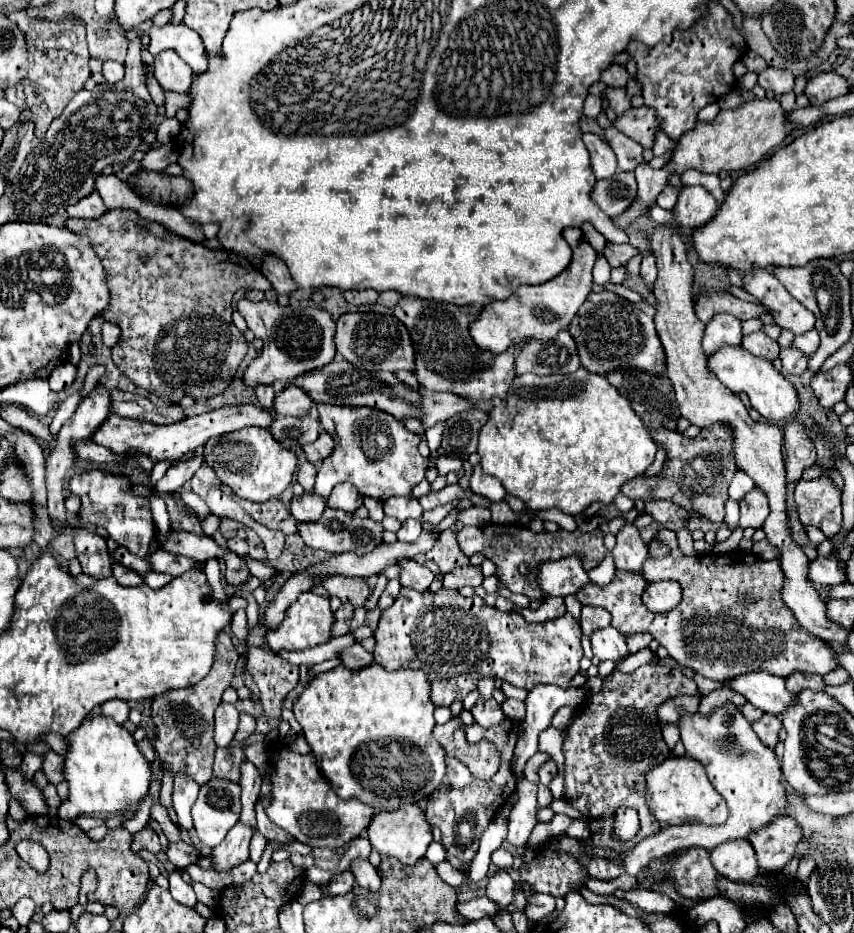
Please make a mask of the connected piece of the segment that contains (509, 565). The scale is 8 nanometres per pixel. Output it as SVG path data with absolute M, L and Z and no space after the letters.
M488 523L488 527L462 527L458 533L458 545L466 557L472 557L474 553L482 553L486 559L494 561L496 565L496 577L500 579L502 585L506 585L512 593L524 593L530 599L544 599L546 595L540 595L540 587L536 587L536 579L524 577L524 583L520 585L520 573L516 571L520 563L528 563L528 567L536 567L536 563L546 563L546 561L556 561L564 559L572 553L580 553L584 571L590 571L600 565L600 561L606 557L606 547L604 547L604 533L600 529L592 533L584 533L580 529L576 531L564 531L558 529L554 533L542 531L534 533L522 525L498 525L498 523Z

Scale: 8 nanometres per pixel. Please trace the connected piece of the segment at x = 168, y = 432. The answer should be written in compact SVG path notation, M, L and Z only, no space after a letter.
M232 405L232 407L222 407L218 411L212 413L204 413L204 415L196 415L196 417L188 417L180 423L174 425L152 425L148 421L138 421L138 419L124 419L120 415L108 415L108 419L102 423L102 427L98 427L92 435L92 441L100 443L102 447L108 447L110 451L116 451L118 455L126 455L126 453L140 453L140 455L148 455L152 461L162 461L162 459L178 459L180 455L194 451L198 447L202 447L208 439L212 437L220 437L224 433L230 431L238 431L250 425L256 427L270 427L272 421L276 419L276 415L268 415L262 407L258 405Z

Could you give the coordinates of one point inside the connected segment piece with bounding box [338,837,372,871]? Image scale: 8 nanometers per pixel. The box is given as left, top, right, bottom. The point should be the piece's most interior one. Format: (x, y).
(360, 847)

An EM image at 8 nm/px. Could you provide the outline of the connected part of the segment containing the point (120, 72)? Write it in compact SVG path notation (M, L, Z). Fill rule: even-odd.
M106 61L102 73L104 73L108 83L118 83L124 77L124 65L120 65L116 61Z

